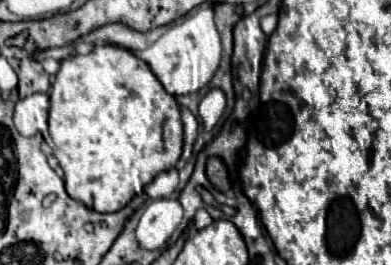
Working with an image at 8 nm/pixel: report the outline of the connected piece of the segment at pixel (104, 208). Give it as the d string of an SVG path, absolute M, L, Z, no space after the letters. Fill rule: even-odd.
M113 45L95 47L85 55L71 55L61 61L61 69L49 91L49 133L55 143L55 157L65 173L67 193L85 207L99 213L123 209L133 195L143 193L143 186L159 173L169 171L181 157L183 123L181 107L157 81L145 61L127 49Z

